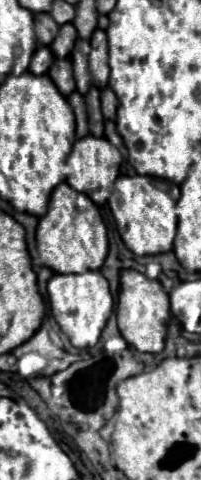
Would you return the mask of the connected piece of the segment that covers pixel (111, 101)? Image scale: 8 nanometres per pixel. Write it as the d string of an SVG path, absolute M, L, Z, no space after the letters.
M105 88L101 92L101 110L103 110L103 116L107 120L115 120L115 110L117 110L117 98L115 98L115 92L111 88Z

